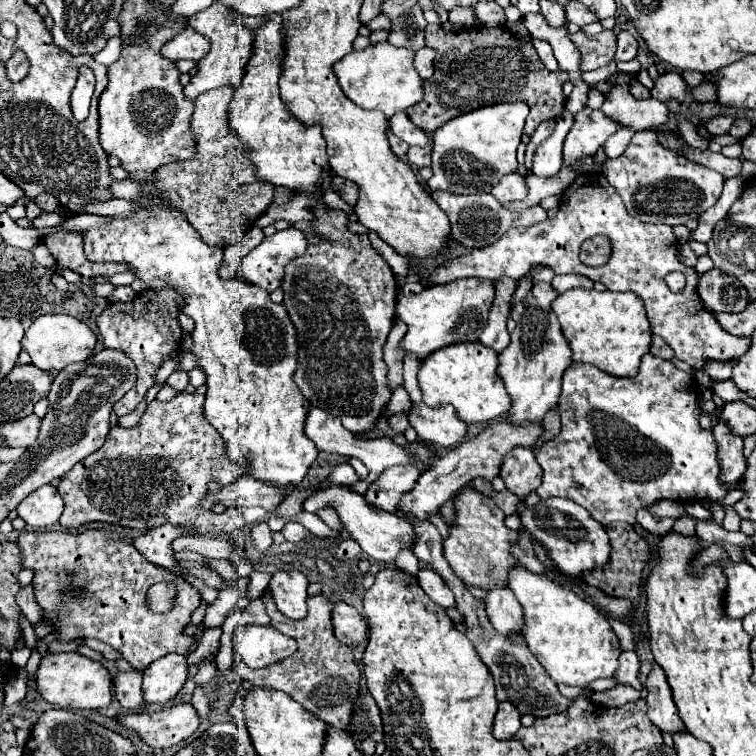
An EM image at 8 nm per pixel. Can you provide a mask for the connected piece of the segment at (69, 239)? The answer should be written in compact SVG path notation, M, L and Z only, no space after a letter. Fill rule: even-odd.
M58 230L58 232L48 234L42 242L54 254L54 258L58 260L60 266L70 268L70 270L78 272L84 278L112 276L112 274L118 274L118 272L126 272L126 266L96 266L94 262L86 260L82 256L82 238L80 238L80 232Z

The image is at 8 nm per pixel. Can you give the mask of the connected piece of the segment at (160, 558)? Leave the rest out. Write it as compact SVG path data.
M162 524L156 528L150 528L146 534L136 536L134 538L134 548L146 556L150 562L158 564L158 566L166 566L166 568L174 568L180 566L174 558L174 552L170 550L170 542L178 536L184 534L194 534L194 530L186 528L186 526L174 526L174 524Z

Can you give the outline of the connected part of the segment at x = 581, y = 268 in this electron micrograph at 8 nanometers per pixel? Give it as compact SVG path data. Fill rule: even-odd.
M582 174L582 178L576 178L568 186L568 190L564 190L556 218L534 224L532 234L530 228L514 228L508 230L492 246L470 250L458 258L446 260L428 276L428 282L446 284L450 280L468 276L492 280L506 276L520 280L530 270L530 266L544 264L556 274L572 272L594 282L602 282L612 292L634 292L646 306L652 334L662 336L674 350L676 358L688 362L694 370L702 370L708 358L722 362L736 360L738 354L744 354L746 346L750 346L750 338L726 334L726 330L718 326L718 320L712 316L710 310L706 310L706 306L702 306L698 298L696 272L678 262L676 250L678 242L670 226L648 224L632 218L626 212L626 206L618 192L606 182L606 178L602 178L602 174ZM594 236L606 236L610 240L612 254L604 266L586 266L578 258L582 242ZM674 270L680 270L686 276L686 286L682 288L682 292L676 294L670 292L668 284L664 282L664 276Z

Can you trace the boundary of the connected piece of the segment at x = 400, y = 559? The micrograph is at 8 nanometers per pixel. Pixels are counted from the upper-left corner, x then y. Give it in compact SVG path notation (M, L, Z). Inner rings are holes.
M404 550L396 558L395 565L408 575L416 576L419 570L418 558L413 550Z

